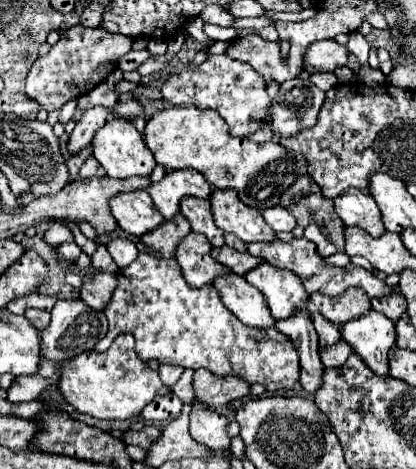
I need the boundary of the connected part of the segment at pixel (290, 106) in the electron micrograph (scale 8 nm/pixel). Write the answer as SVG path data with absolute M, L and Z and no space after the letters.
M306 77L284 81L278 95L272 99L266 123L272 127L274 135L294 137L316 125L324 99L326 93Z

